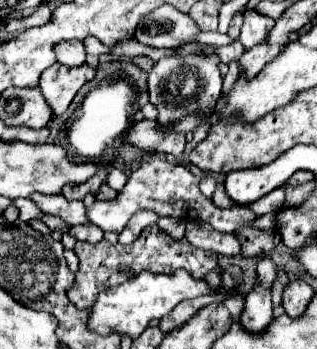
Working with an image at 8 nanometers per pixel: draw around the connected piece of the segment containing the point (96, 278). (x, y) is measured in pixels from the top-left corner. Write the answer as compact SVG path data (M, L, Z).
M156 224L144 228L140 232L140 236L128 246L124 246L124 244L108 244L104 240L98 242L98 244L78 242L74 252L76 252L78 260L80 260L80 268L76 272L74 286L68 290L68 298L80 310L90 308L102 290L112 288L116 284L122 284L122 282L134 278L136 274L140 274L142 270L170 274L170 272L174 272L178 268L184 268L194 278L204 278L216 266L216 254L214 252L194 248L188 240L176 242L166 232L162 232Z

